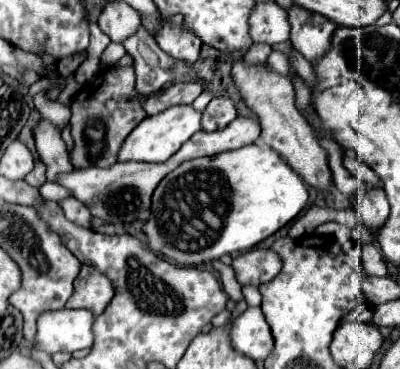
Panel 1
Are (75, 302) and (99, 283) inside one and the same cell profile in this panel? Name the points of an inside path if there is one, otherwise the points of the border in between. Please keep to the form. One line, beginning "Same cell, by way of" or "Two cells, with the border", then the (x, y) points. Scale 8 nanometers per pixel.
Same cell, by way of (87, 293)

